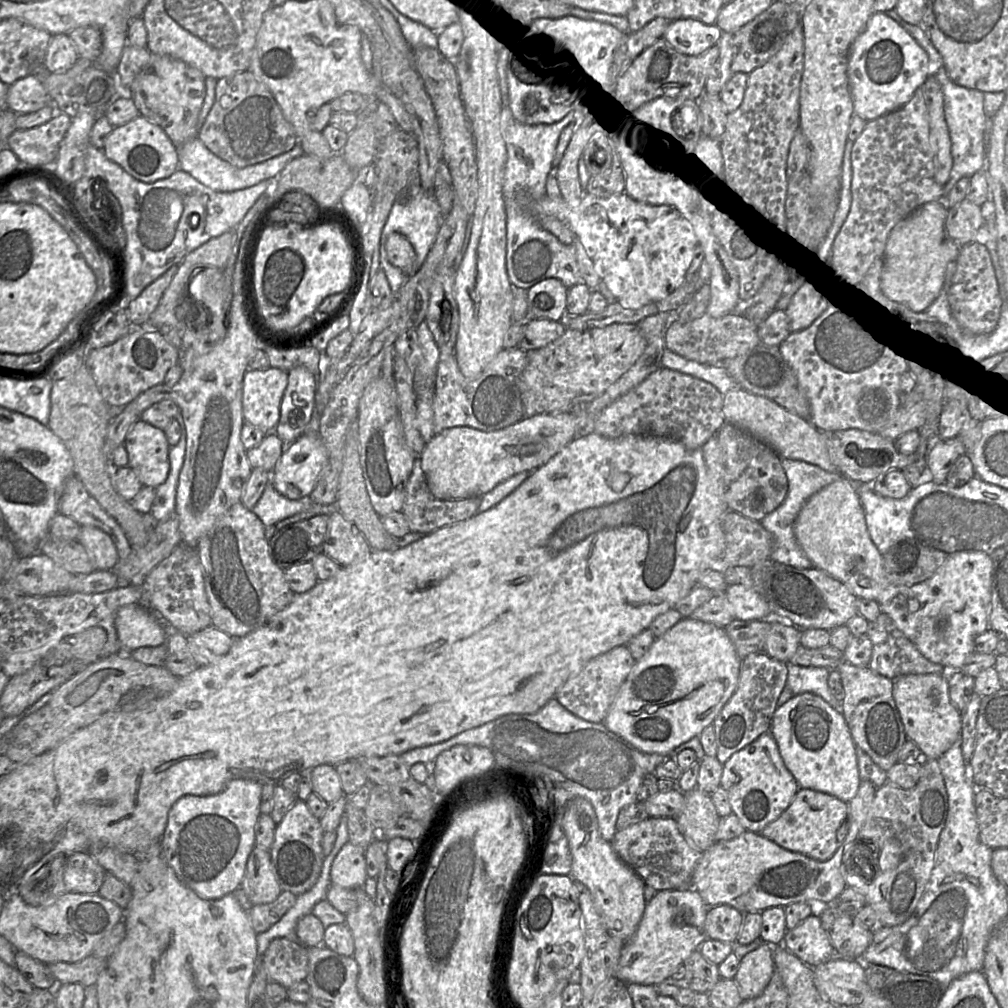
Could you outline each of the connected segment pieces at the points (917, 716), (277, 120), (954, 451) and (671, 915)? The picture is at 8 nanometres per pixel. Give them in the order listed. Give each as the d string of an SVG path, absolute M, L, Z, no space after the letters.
M909 674L900 676L893 682L893 698L900 713L907 740L913 741L919 747L923 759L938 760L961 736L961 712L951 702L947 679L941 674Z
M249 70L217 80L215 101L203 126L198 131L198 138L214 155L237 168L261 163L286 153L298 143L298 138L292 125L284 118L273 94Z
M959 437L939 441L927 456L926 468L933 476L933 482L943 484L954 462L965 454L965 448Z
M693 889L663 890L646 903L634 935L621 949L615 977L624 983L656 986L672 976L707 939L704 924L708 906Z

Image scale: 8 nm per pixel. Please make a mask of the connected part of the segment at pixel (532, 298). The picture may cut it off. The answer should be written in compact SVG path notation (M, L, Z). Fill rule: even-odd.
M557 278L544 279L527 290L529 318L562 321L567 317L568 288Z

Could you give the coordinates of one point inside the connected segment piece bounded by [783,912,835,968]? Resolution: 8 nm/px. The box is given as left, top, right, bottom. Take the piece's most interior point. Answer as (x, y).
(808, 941)

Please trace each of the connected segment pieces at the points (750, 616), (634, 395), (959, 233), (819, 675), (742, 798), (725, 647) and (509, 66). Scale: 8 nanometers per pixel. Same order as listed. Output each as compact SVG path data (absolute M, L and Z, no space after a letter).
M728 585L724 595L733 606L734 616L738 620L760 620L770 613L766 601L753 587Z
M660 366L638 386L607 406L594 424L594 432L617 438L627 434L667 437L696 449L716 435L726 423L723 415L723 395L712 384Z
M964 198L957 205L948 208L945 226L948 237L959 245L975 241L975 235L984 223L982 208Z
M788 664L787 685L794 695L806 692L822 697L829 705L840 710L841 702L831 694L828 686L829 672L825 667Z
M767 731L734 753L723 765L721 787L728 793L733 813L746 830L760 833L790 805L800 786L785 766L778 744Z
M681 618L662 636L655 638L646 654L621 685L602 722L605 727L644 753L669 755L712 724L734 694L739 680L741 659L724 627L692 618Z
M575 16L543 19L526 26L521 37L510 48L505 65L509 106L514 118L528 125L552 124L570 114L579 120L614 100L619 82L616 80L613 57L625 36L626 33L610 24Z

